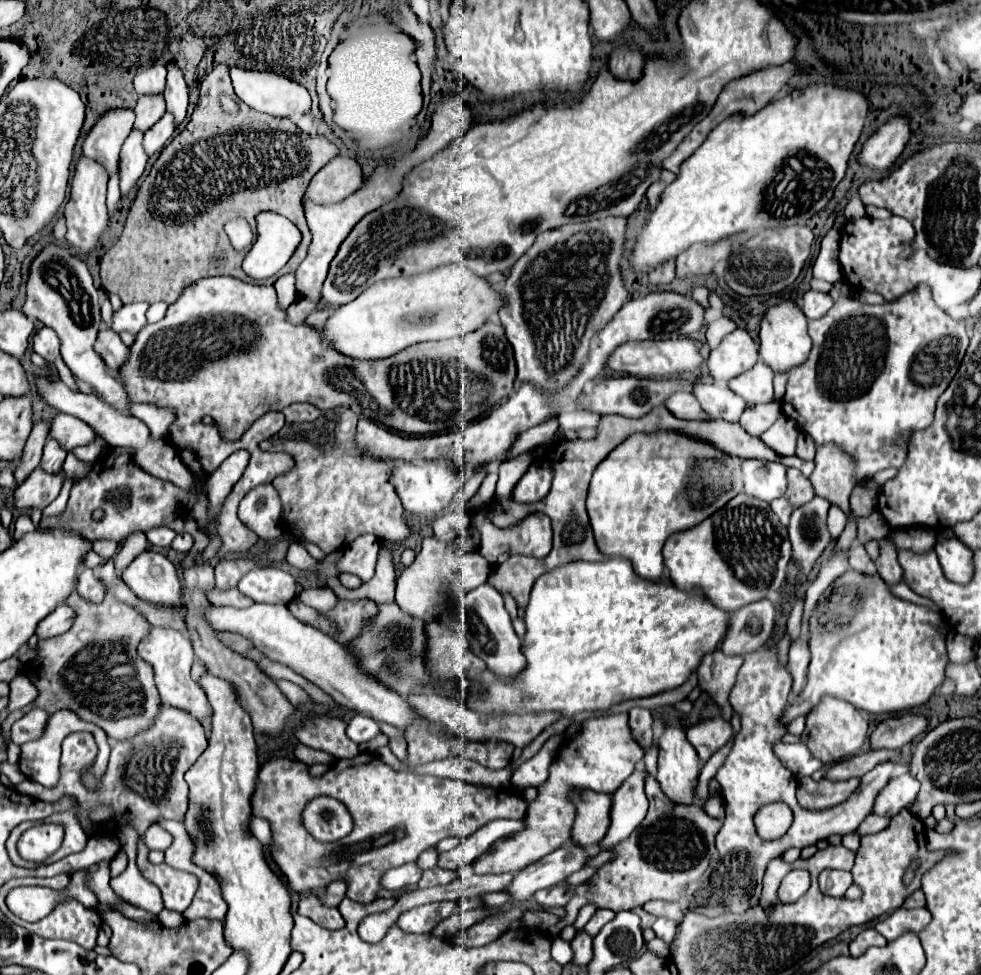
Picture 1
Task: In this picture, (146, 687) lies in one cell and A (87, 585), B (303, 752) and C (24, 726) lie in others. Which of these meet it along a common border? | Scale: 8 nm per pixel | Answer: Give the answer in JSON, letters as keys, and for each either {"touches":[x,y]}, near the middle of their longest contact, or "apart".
{"A":{"touches":[89,601]},"B":"apart","C":{"touches":[24,715]}}

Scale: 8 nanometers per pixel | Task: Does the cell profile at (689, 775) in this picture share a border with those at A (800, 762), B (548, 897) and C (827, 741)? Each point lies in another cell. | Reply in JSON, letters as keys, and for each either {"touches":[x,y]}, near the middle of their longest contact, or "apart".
{"A":"apart","B":"apart","C":"apart"}

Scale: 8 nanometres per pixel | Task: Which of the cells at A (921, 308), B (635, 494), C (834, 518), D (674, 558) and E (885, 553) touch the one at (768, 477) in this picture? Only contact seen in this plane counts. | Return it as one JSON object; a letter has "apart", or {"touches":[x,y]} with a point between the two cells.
{"A":"apart","B":{"touches":[741,475]},"C":"apart","D":{"touches":[756,497]},"E":"apart"}

